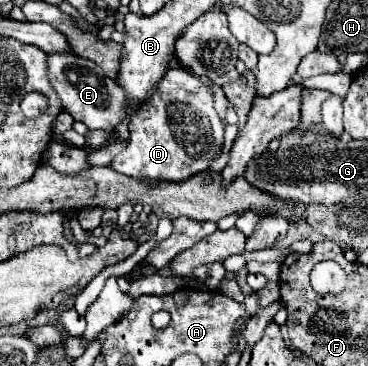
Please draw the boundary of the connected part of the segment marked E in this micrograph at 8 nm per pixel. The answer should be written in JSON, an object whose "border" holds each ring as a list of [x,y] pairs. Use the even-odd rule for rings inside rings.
{"border":[[[73,52],[47,54],[49,82],[57,92],[63,110],[67,110],[75,120],[81,120],[91,130],[113,130],[123,120],[123,90],[115,86],[115,80],[103,74],[99,66],[91,60],[83,60]]]}

